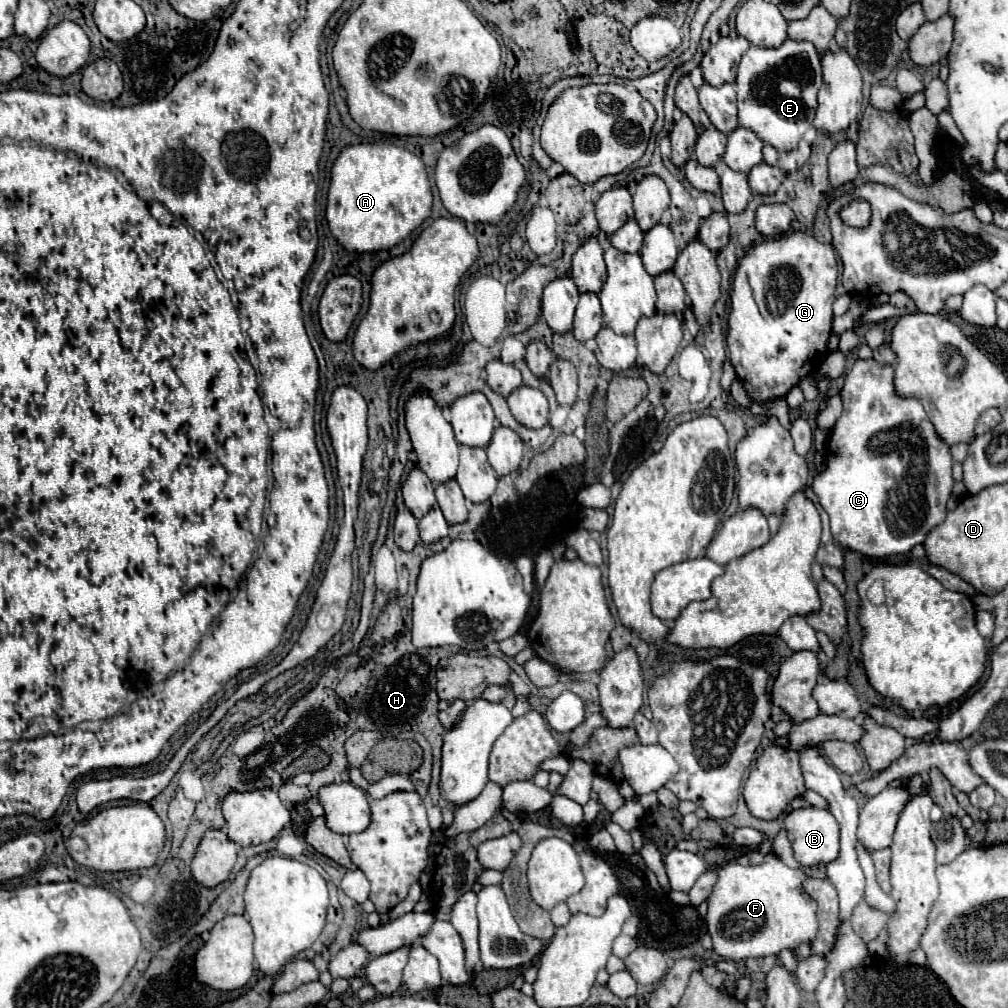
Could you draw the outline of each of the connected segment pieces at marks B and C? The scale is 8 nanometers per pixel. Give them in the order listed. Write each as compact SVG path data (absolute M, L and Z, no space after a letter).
M799 808L783 818L795 860L803 866L829 864L839 856L839 824L829 810Z
M873 358L857 360L851 366L841 388L843 414L831 430L825 452L827 468L813 482L813 492L829 514L833 540L875 558L905 554L915 544L921 544L927 532L945 520L945 504L953 488L949 444L939 438L923 404L915 396L901 396L895 392L893 376L893 366L883 366Z

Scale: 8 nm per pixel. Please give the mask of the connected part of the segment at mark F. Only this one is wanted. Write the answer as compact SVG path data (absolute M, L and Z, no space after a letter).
M775 854L765 856L759 866L741 866L737 862L721 866L705 916L713 952L739 962L757 956L779 956L781 950L793 952L801 942L811 942L817 934L817 904L803 890L805 878L801 870L785 866Z

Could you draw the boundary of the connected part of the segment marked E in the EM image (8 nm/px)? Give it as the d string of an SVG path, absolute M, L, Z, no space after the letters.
M787 38L779 48L749 46L737 68L739 126L753 130L765 144L777 150L793 150L813 126L817 90L823 84L819 52L805 40Z

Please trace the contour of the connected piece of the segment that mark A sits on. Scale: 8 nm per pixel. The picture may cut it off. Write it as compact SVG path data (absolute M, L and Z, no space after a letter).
M353 144L345 146L331 168L331 186L327 192L327 222L333 236L349 252L375 252L387 250L407 238L423 220L429 216L433 204L431 184L425 172L423 162L397 146L379 146L379 144Z

